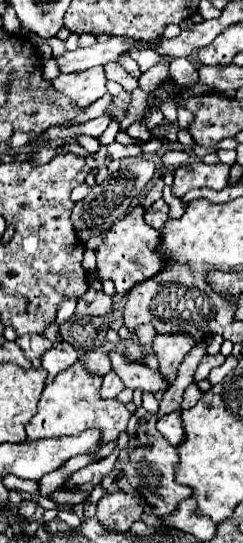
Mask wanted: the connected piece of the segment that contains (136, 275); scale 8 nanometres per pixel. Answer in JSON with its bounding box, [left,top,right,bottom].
[96,206,162,296]

